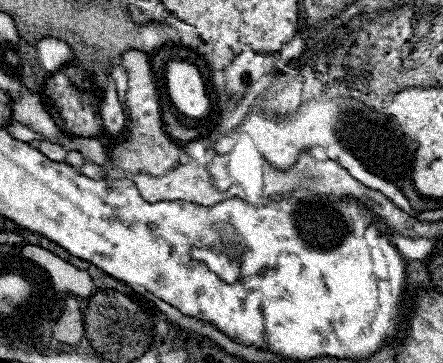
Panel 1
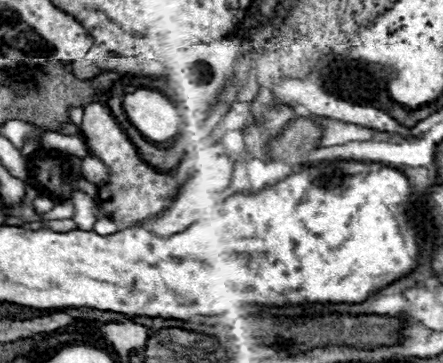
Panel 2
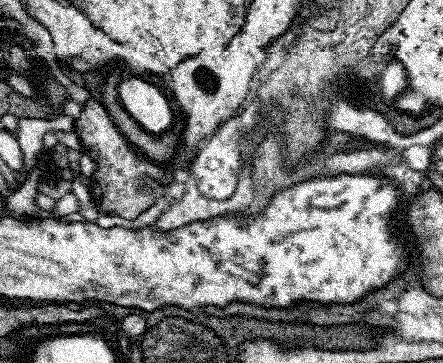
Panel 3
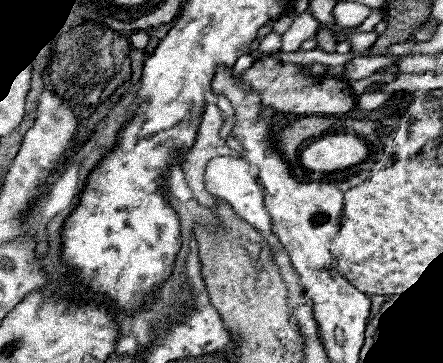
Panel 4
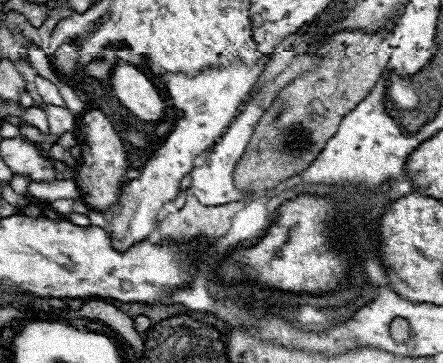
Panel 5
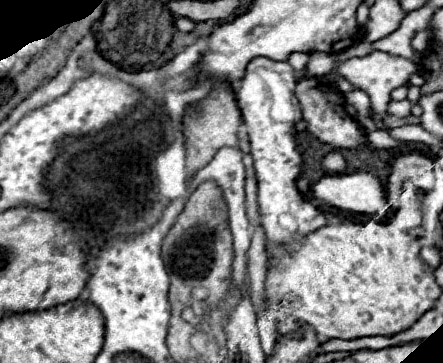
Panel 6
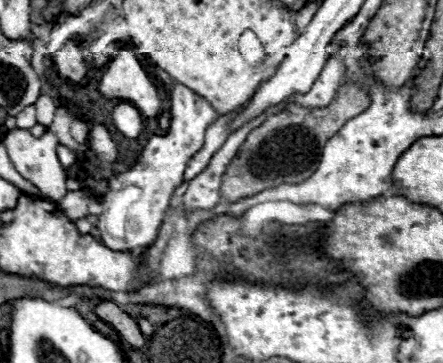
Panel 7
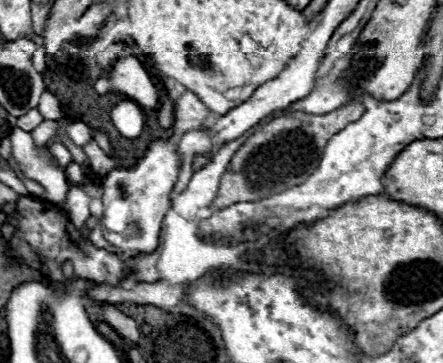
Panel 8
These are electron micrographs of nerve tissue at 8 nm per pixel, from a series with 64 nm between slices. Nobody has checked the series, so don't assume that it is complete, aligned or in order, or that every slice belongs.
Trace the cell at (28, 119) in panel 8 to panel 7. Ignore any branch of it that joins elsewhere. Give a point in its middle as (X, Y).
(27, 119)

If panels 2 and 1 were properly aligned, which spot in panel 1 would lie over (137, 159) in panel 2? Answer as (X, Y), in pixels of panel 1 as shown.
(153, 121)

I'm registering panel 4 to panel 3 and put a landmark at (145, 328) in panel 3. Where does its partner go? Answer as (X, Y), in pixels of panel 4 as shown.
(132, 43)

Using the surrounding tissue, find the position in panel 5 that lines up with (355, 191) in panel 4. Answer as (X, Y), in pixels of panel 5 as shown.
(164, 61)

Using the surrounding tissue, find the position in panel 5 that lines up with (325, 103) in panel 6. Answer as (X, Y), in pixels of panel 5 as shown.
(92, 171)

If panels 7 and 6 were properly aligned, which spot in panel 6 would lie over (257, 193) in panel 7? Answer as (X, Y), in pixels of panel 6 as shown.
(187, 197)

